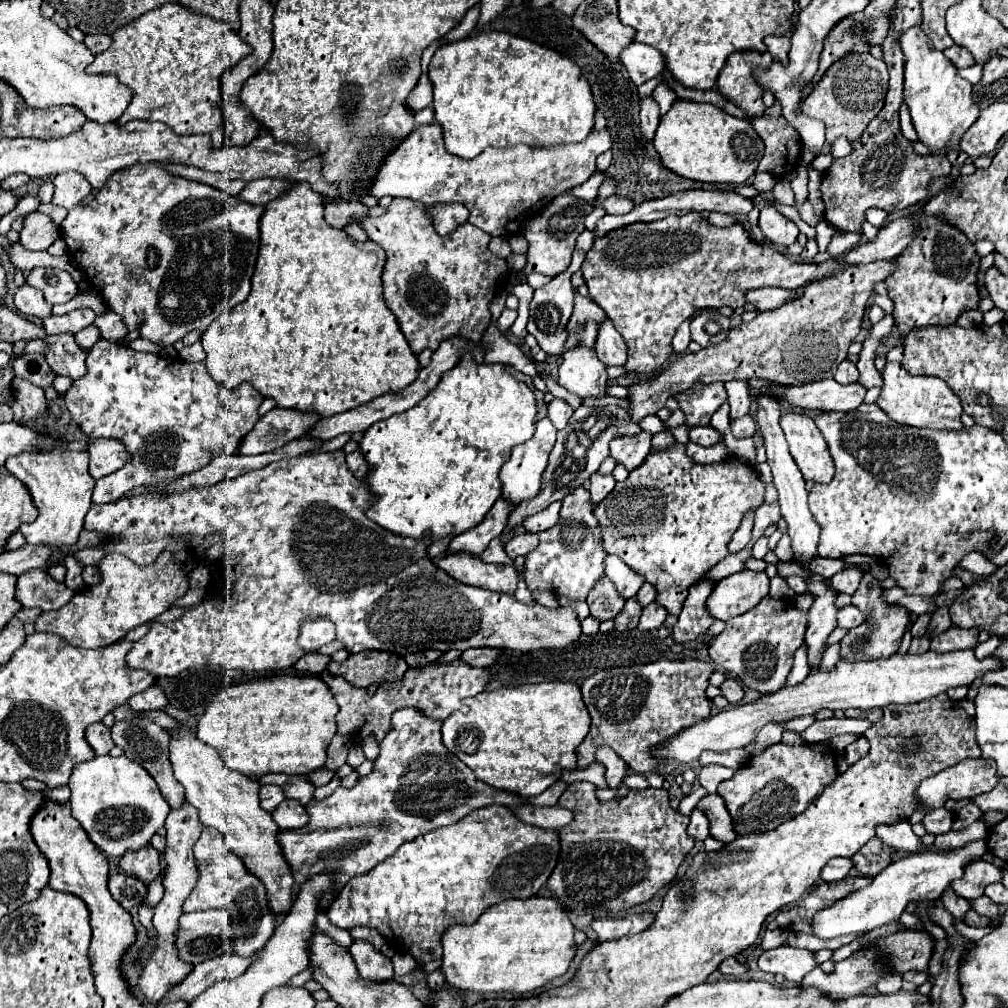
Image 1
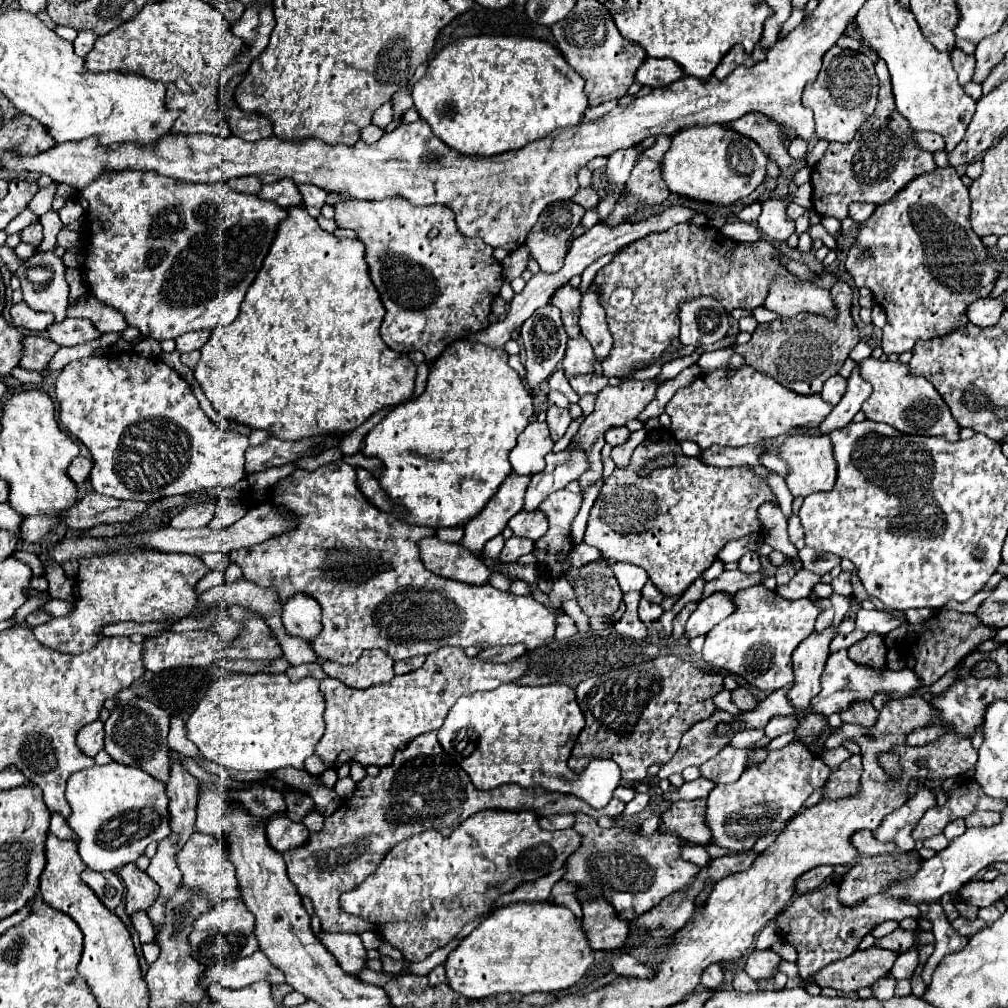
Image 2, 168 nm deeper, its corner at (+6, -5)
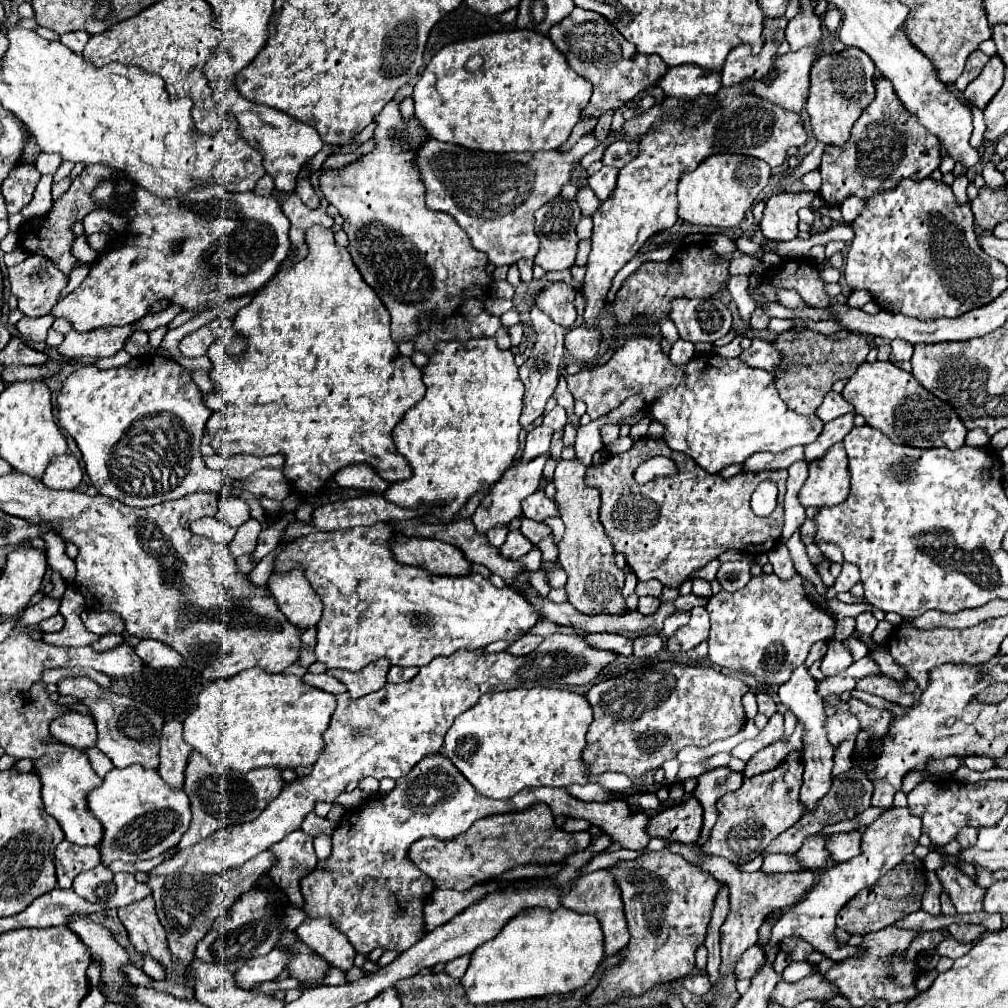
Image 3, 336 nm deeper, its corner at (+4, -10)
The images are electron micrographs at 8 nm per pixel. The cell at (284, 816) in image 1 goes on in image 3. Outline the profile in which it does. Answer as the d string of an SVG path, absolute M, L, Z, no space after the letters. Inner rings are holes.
M297 829L269 847L269 851L275 855L275 865L271 867L269 875L291 907L303 907L299 881L317 865L313 837Z

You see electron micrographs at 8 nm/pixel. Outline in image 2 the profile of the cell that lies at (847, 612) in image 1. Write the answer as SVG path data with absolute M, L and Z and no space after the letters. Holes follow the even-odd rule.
M861 608L859 614L857 614L857 628L865 630L865 632L877 632L881 636L889 634L891 630L895 630L895 628L899 628L903 624L907 624L907 620L893 618L891 614L879 612L879 610L865 610L865 608Z

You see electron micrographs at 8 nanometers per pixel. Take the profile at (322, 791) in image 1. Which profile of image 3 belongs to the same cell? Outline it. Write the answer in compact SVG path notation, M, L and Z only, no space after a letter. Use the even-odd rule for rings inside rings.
M319 833L315 837L315 851L319 859L327 859L331 855L331 837L327 833Z

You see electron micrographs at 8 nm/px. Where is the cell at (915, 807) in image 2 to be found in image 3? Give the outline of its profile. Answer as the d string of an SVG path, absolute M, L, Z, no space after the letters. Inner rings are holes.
M891 807L889 811L885 811L879 819L875 819L863 831L861 857L855 857L845 863L837 863L837 865L821 871L817 885L807 893L807 897L801 903L797 903L795 907L791 907L787 913L783 913L779 917L779 921L773 925L769 945L779 945L783 937L799 935L833 961L843 961L843 959L859 953L860 950L857 946L833 941L837 913L849 899L853 899L857 895L857 891L873 885L881 875L885 875L885 871L893 869L897 863L901 863L901 859L905 855L913 853L913 849L917 847L919 835L921 835L921 819L917 815L913 815L907 807Z

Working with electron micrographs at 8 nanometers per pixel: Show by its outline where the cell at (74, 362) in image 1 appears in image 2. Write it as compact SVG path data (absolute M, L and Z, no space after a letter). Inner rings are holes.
M25 336L23 338L23 358L19 360L19 366L25 370L37 370L45 374L47 362L51 356L57 352L57 344L51 342L49 338L39 338L39 336Z

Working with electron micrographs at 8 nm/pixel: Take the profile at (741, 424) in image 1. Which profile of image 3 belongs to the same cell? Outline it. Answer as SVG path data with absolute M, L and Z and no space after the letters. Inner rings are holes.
M633 337L629 339L619 351L613 353L613 357L601 365L591 369L581 369L575 375L567 377L569 391L575 399L583 401L587 405L587 415L597 419L611 409L619 407L629 395L641 393L645 399L645 407L625 423L633 425L643 415L661 421L665 425L663 439L673 451L681 451L689 455L699 467L703 467L709 473L719 473L727 465L743 463L749 455L757 451L771 451L779 453L795 445L807 445L817 439L817 435L823 431L823 421L817 415L799 415L797 411L789 409L787 403L779 397L773 379L763 369L753 369L741 359L723 359L719 355L695 355L691 363L687 365L673 365L669 357L661 351L661 345L651 337Z

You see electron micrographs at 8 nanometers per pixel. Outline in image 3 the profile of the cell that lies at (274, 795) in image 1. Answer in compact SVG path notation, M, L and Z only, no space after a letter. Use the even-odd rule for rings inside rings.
M193 751L189 757L189 765L185 771L185 793L191 801L191 827L183 835L179 849L191 847L199 843L201 839L209 837L211 833L227 827L227 825L237 825L245 821L253 821L255 817L261 815L261 811L283 791L283 779L281 771L273 767L263 767L263 769L253 769L245 775L229 769L217 769L211 765L203 755Z

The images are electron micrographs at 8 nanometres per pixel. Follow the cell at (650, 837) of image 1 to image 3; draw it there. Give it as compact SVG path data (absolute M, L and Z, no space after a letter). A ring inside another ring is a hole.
M653 851L653 853L637 857L635 861L617 861L615 865L607 869L621 889L631 941L623 951L625 959L619 965L619 969L615 967L615 969L605 971L605 979L601 979L597 989L587 997L593 1007L601 1007L603 1003L615 1001L621 995L641 995L647 989L651 989L655 983L675 981L691 973L691 969L695 967L695 949L699 943L705 941L705 931L707 931L707 923L711 919L711 909L713 909L713 899L721 887L721 883L715 881L709 873L705 873L699 865L689 863L685 857L669 853L669 851Z

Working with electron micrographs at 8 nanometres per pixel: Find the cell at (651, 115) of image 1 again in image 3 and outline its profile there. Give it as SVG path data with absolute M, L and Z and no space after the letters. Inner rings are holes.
M605 165L601 171L597 171L595 175L589 177L589 187L595 191L595 195L601 201L605 201L613 195L613 191L617 187L617 177L619 177L617 167L607 167Z

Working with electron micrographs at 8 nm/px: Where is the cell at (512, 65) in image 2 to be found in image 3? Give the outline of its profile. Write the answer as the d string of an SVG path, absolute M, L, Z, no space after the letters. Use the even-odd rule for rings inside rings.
M527 29L501 31L445 45L415 85L415 117L429 137L485 153L525 153L561 147L591 99L591 83L577 75L551 39Z

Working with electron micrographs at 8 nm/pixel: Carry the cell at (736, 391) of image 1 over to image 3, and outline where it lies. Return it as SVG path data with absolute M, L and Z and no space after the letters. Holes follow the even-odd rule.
M753 339L753 345L743 351L739 359L745 361L749 367L763 367L769 373L777 373L775 367L779 365L779 351L775 351L769 341Z

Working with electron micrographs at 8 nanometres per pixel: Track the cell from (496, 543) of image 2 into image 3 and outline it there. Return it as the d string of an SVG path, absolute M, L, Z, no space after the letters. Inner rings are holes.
M495 527L493 531L489 531L489 533L487 533L487 539L489 539L489 543L491 543L495 549L499 549L499 547L505 543L507 533L509 533L509 529L507 529L507 527Z

